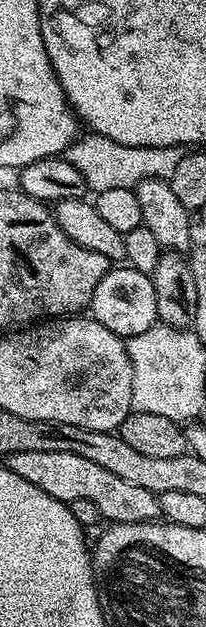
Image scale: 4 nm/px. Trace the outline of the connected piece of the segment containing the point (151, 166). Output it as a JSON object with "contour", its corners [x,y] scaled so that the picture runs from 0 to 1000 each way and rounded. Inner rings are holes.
{"contour":[[[413,212],[306,242],[306,252],[403,279],[403,289],[437,306],[500,301],[655,301],[718,285],[816,289],[830,276],[869,265],[888,246],[869,234],[680,234],[675,231],[578,231],[539,219],[466,212]]]}

